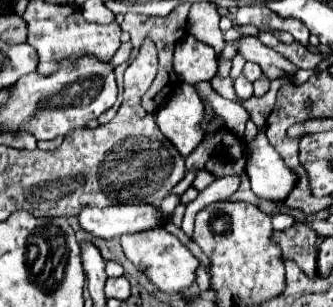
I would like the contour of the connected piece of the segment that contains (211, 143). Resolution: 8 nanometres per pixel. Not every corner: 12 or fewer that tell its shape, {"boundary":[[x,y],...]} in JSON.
{"boundary":[[231,131],[205,135],[187,167],[215,177],[245,171],[245,145]]}

